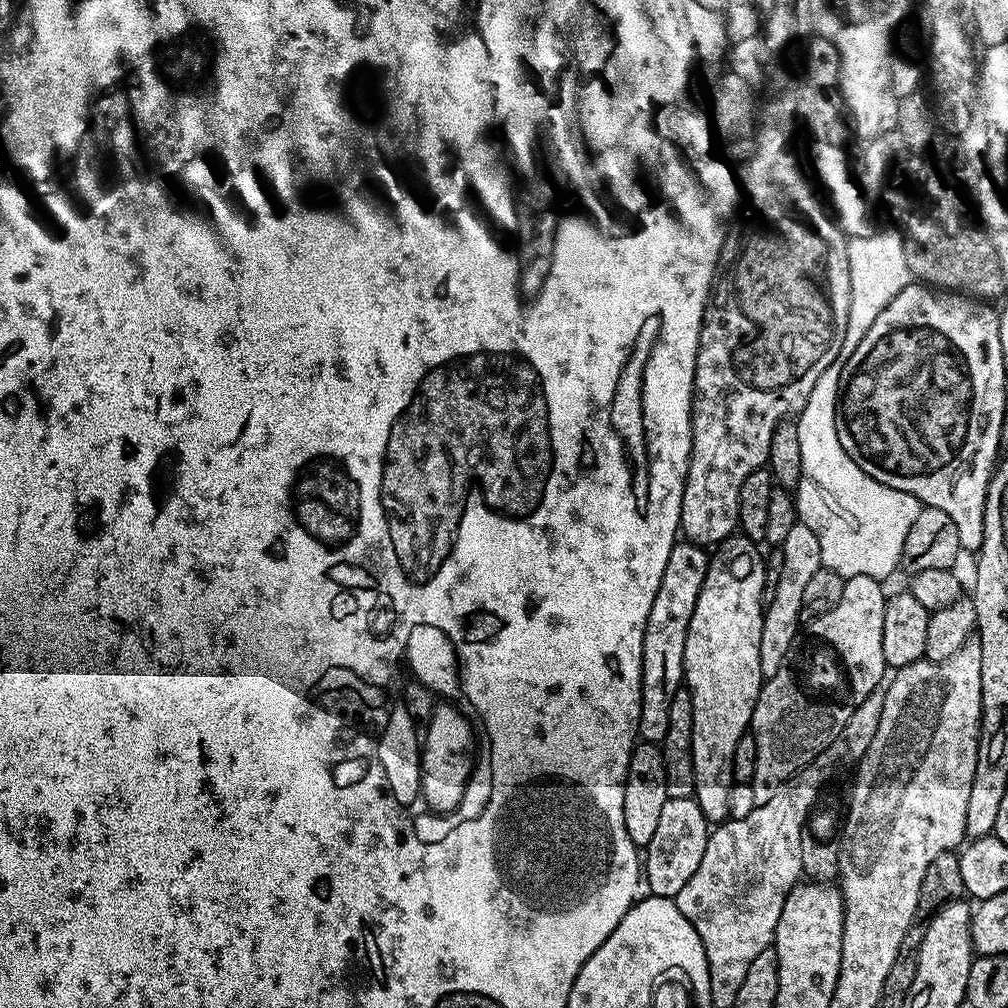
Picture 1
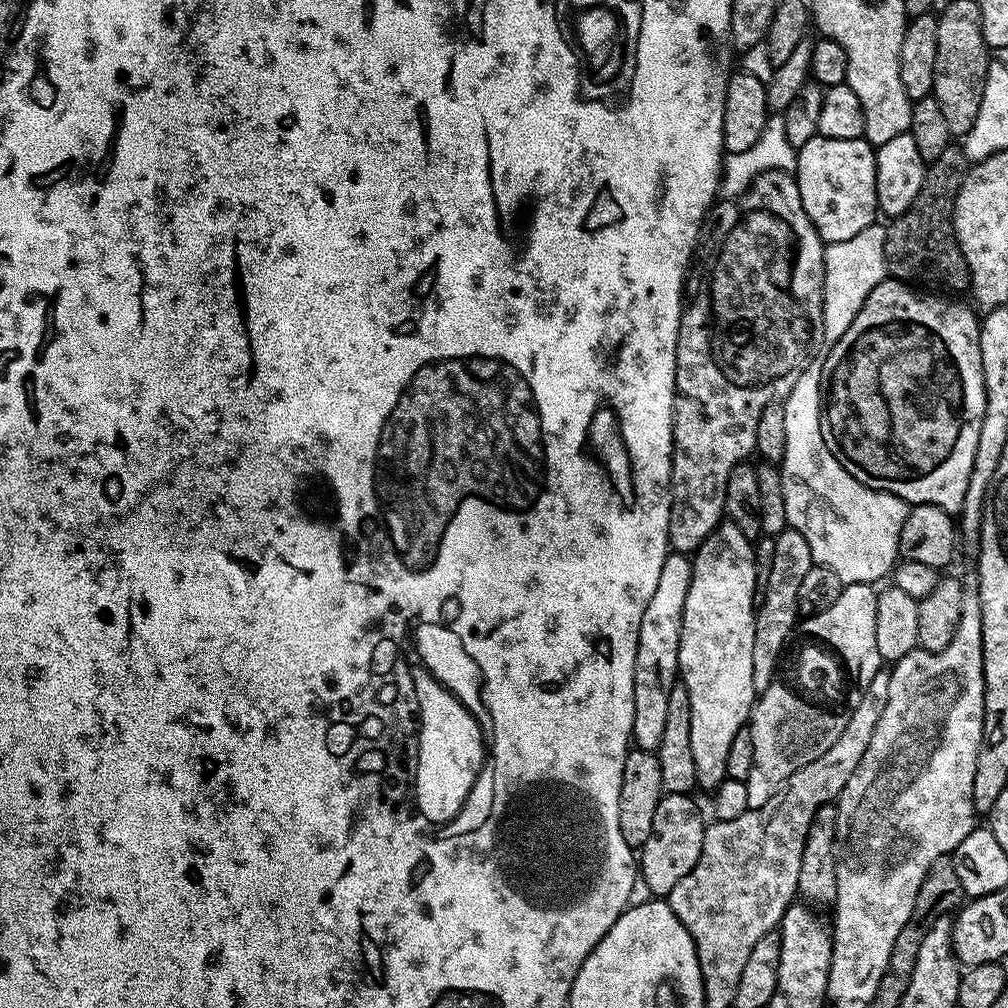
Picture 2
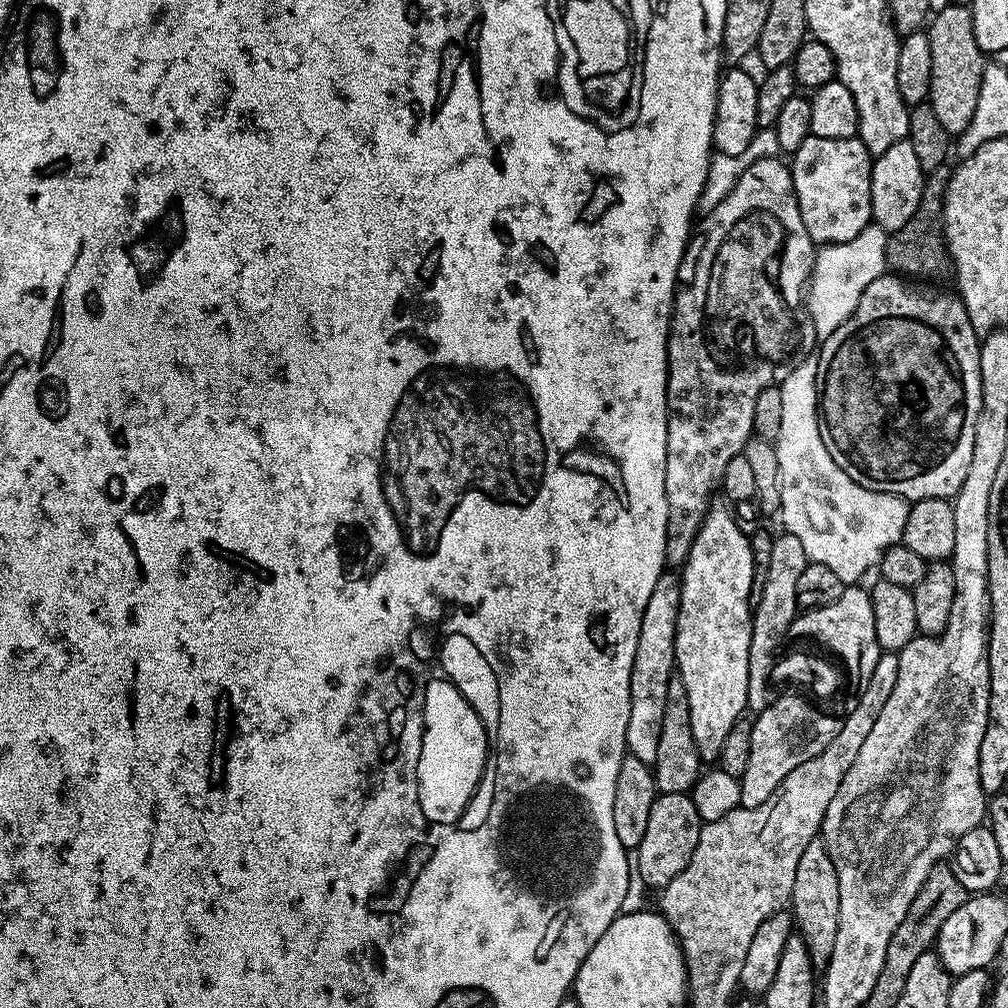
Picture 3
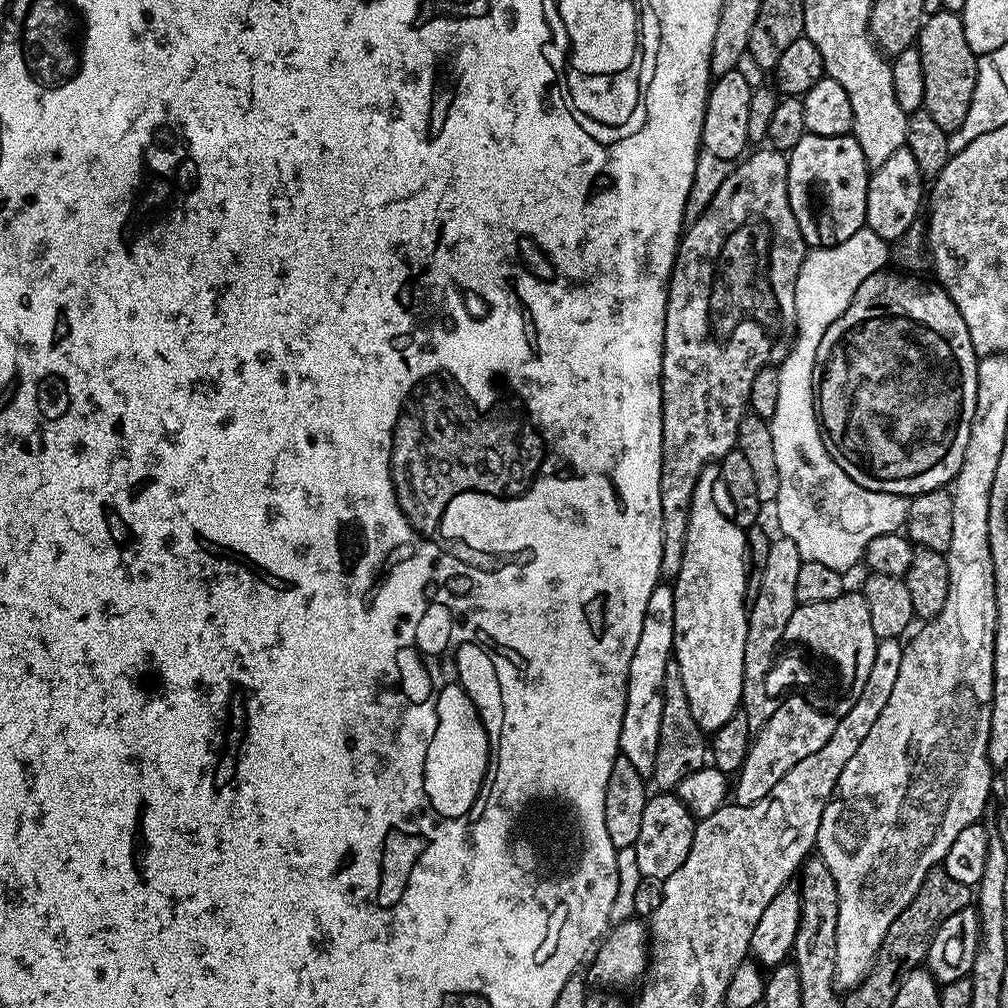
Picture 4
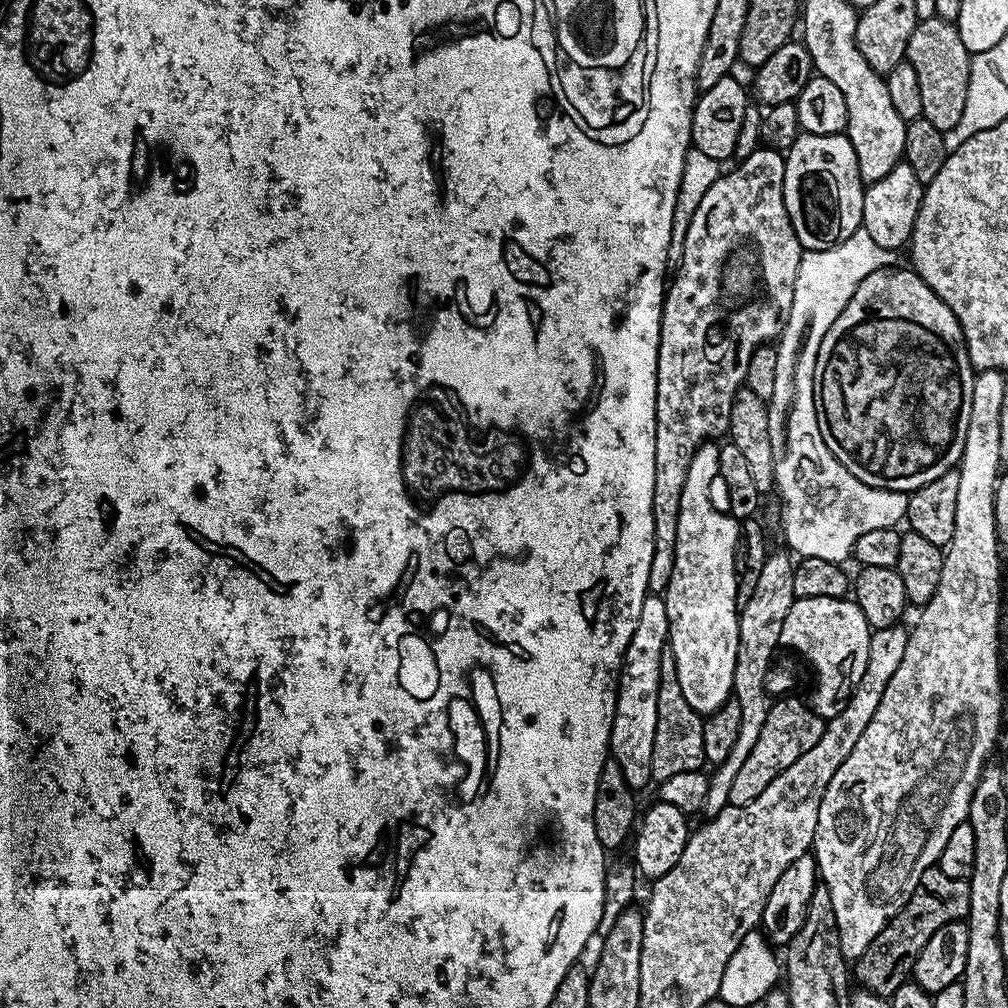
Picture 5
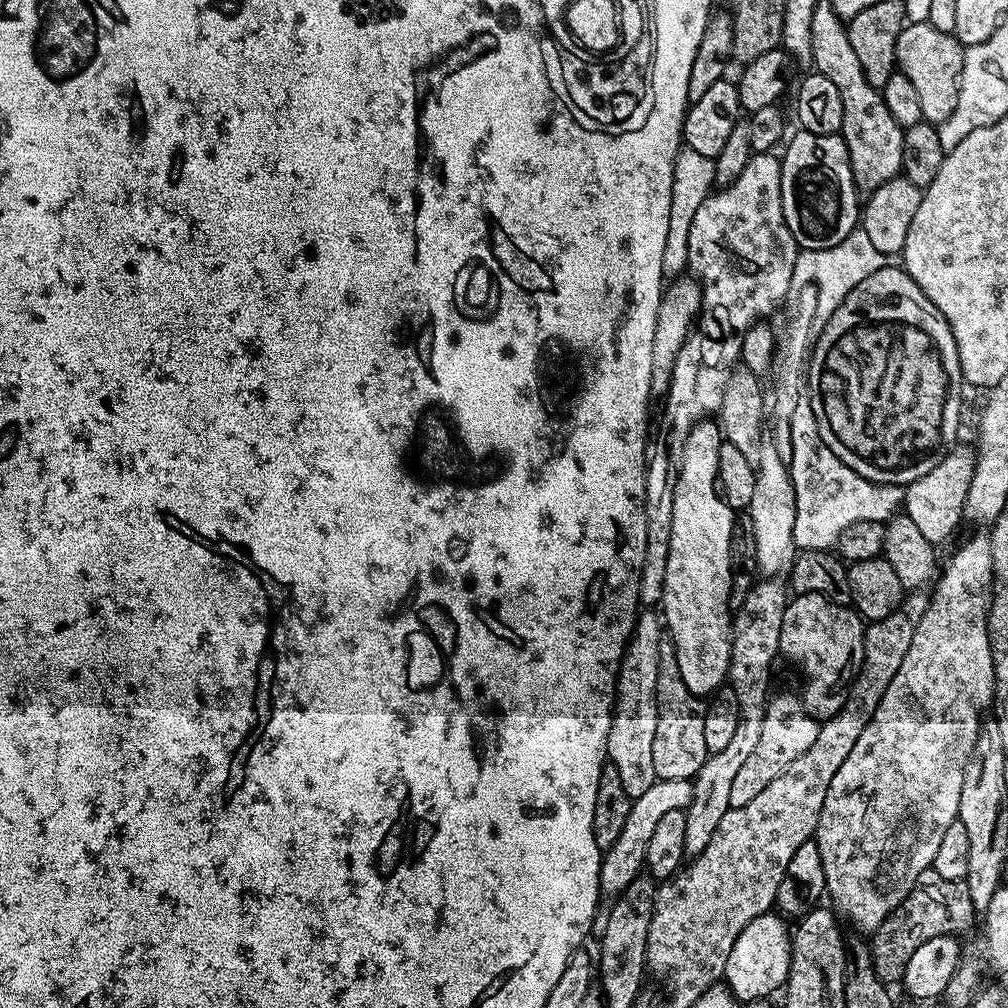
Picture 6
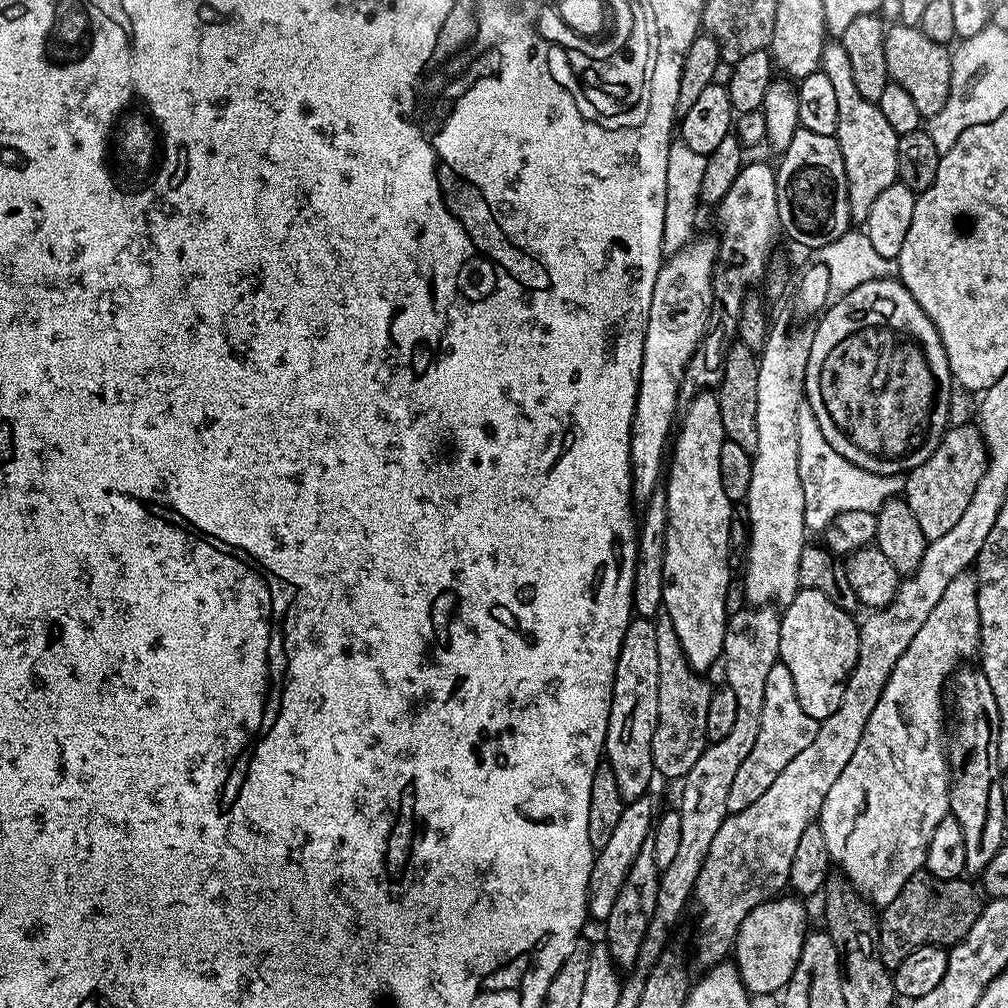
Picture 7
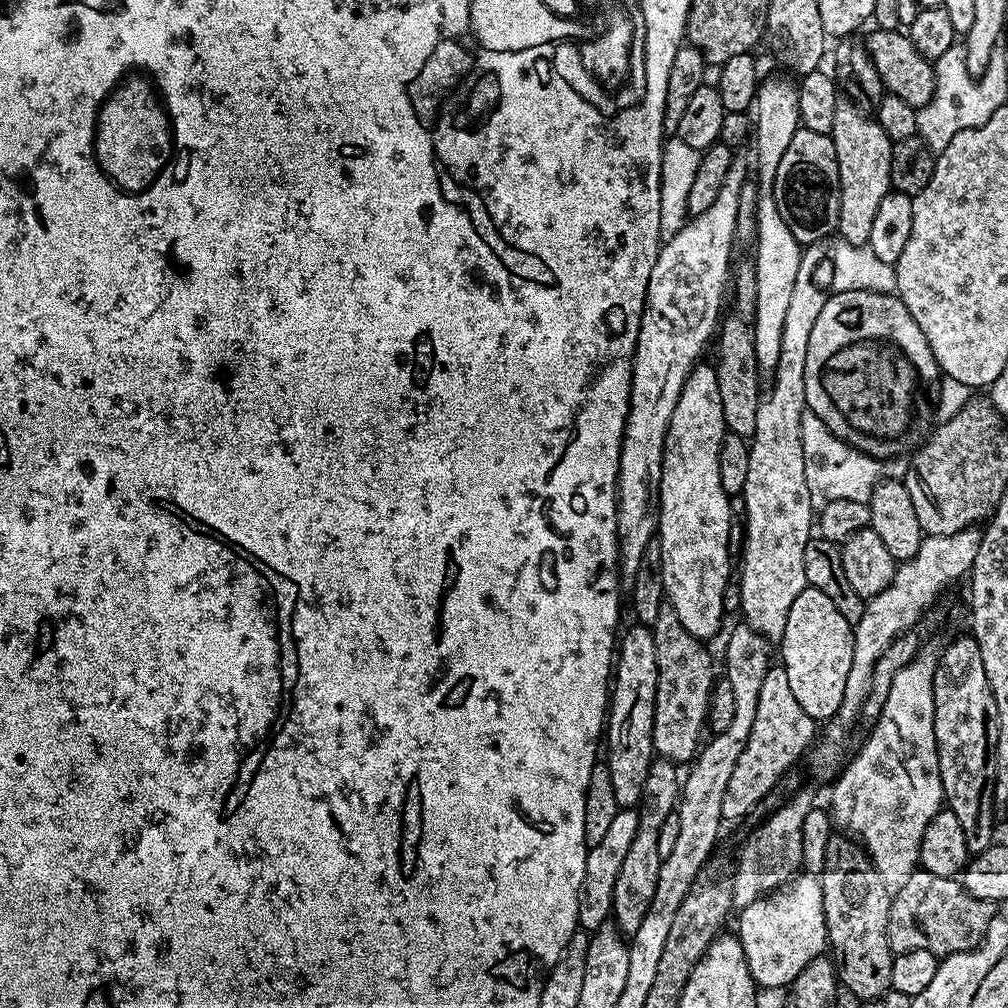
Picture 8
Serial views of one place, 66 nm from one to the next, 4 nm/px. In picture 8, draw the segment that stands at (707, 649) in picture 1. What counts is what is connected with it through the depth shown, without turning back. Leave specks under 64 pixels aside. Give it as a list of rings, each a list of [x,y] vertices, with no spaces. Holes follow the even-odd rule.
[[[697,363],[686,378],[670,418],[662,458],[658,539],[667,603],[694,638],[708,642],[726,620],[723,590],[730,577],[728,539],[732,536],[732,508],[728,505],[730,497],[722,490],[716,461],[716,449],[722,446],[726,431],[722,397],[715,367],[704,363]]]

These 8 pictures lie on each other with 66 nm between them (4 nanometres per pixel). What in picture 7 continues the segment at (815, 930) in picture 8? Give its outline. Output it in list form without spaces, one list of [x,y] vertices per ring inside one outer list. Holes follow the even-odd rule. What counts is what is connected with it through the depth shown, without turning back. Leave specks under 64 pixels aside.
[[[784,898],[763,900],[754,906],[754,910],[746,914],[736,935],[734,963],[740,970],[745,988],[752,994],[779,993],[788,985],[794,974],[794,966],[798,966],[804,938],[810,931],[808,912],[800,905],[803,903],[796,898],[780,899]]]

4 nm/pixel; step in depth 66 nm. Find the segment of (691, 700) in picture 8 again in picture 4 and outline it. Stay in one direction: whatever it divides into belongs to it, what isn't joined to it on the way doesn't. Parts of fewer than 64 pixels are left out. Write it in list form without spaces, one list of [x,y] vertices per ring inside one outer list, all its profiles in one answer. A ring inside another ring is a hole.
[[[674,662],[666,666],[666,682],[662,686],[662,730],[658,734],[658,754],[654,762],[651,779],[656,780],[656,788],[675,790],[687,775],[694,774],[706,764],[706,736],[701,732],[698,722],[694,722],[694,714],[690,714],[690,702],[686,698],[686,686],[682,686],[682,674]]]

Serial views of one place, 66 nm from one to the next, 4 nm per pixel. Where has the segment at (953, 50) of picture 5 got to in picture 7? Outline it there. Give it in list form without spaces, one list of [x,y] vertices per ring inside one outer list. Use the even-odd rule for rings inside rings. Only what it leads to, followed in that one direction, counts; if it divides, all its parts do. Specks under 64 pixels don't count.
[[[899,22],[893,23],[884,33],[886,70],[891,83],[902,86],[918,106],[922,118],[931,118],[942,110],[950,90],[952,58],[945,45],[926,38],[919,27],[911,28]]]

